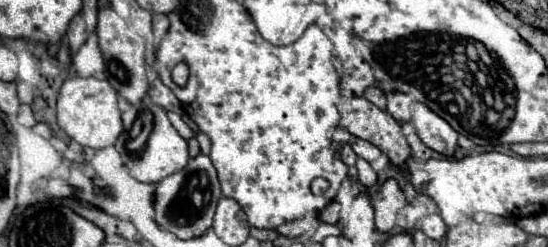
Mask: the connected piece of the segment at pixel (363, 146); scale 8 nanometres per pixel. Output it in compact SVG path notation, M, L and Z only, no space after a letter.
M352 138L352 140L350 140L350 146L352 146L352 150L354 150L360 158L364 158L364 160L368 160L368 162L372 162L374 158L378 158L378 156L382 154L374 144L370 144L370 142L366 142L366 140L360 140L360 138Z

